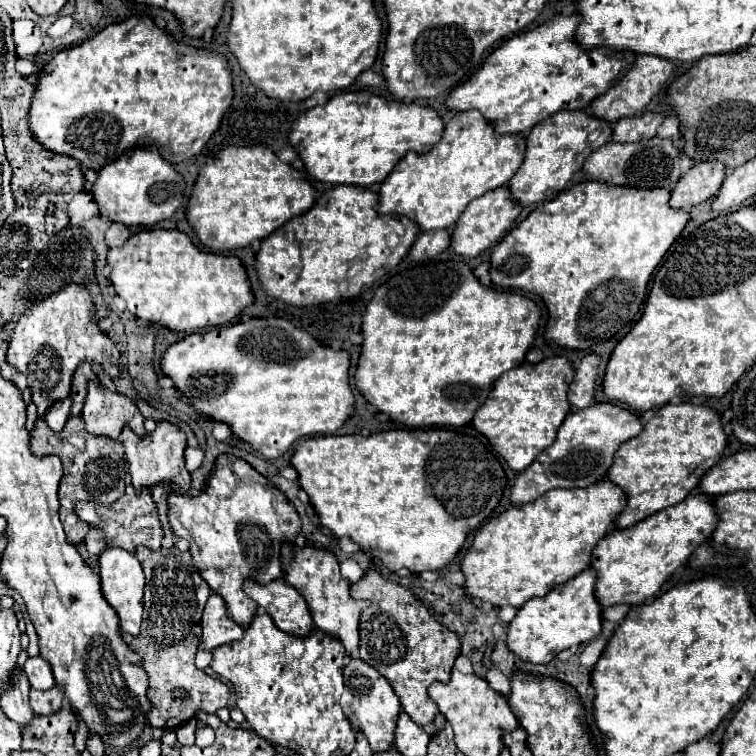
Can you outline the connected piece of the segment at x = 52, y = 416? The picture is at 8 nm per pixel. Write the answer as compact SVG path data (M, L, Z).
M65 397L65 399L61 399L61 401L55 401L55 403L45 411L43 421L45 421L55 433L59 433L59 431L63 429L65 421L69 419L69 411L71 411L71 399Z

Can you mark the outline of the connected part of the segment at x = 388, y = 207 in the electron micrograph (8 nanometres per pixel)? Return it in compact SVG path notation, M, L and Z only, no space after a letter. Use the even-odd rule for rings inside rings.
M475 109L469 113L455 113L445 125L441 141L427 155L407 153L385 183L381 183L379 211L381 215L407 215L421 227L421 231L453 229L457 217L465 211L465 205L491 189L507 185L523 159L525 135L493 133L493 123L485 121Z

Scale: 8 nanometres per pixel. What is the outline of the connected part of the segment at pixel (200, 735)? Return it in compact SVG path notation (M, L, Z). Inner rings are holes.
M199 727L195 733L195 745L197 747L209 747L215 741L215 731L211 727Z

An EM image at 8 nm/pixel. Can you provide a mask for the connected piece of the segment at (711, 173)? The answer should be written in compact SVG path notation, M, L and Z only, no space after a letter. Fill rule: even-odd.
M703 161L695 163L675 185L671 193L671 207L677 209L689 209L695 207L713 195L717 195L717 189L721 189L721 181L727 175L727 167L721 165L721 161Z

